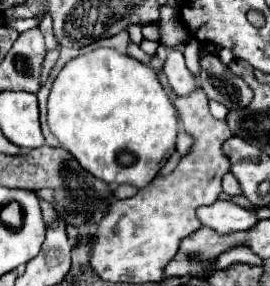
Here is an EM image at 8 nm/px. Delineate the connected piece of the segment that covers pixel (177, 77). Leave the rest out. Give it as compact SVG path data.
M173 50L173 52L167 56L165 66L167 66L169 84L171 84L171 88L173 88L179 96L187 96L187 94L191 94L193 90L197 90L199 80L197 80L197 76L191 74L189 68L185 66L183 52Z

